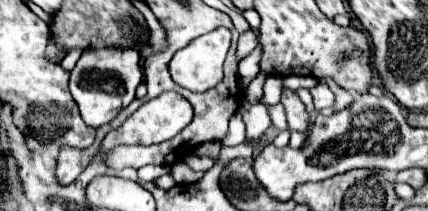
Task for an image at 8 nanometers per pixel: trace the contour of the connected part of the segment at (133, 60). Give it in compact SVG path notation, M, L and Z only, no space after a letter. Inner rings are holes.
M86 49L70 71L70 93L80 109L86 125L100 127L112 121L134 99L136 87L142 83L140 53L134 49Z

